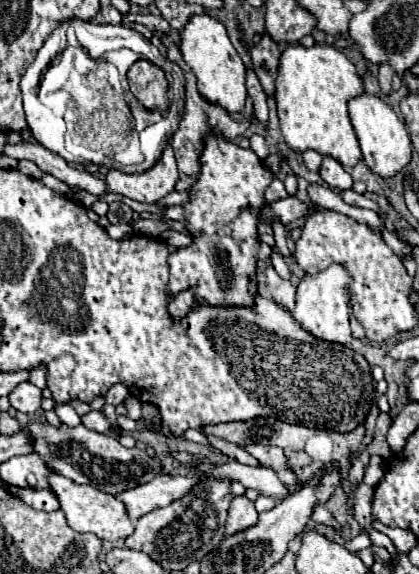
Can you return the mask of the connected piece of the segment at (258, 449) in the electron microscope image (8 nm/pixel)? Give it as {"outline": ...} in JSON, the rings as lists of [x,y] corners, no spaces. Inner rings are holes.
{"outline":[[[245,442],[241,446],[245,452],[249,452],[253,458],[257,458],[261,464],[273,468],[277,472],[277,476],[281,478],[281,482],[285,482],[287,486],[293,486],[297,482],[295,474],[289,472],[287,464],[285,464],[285,454],[281,448],[277,446],[263,446],[263,444],[253,444],[253,442]]]}

